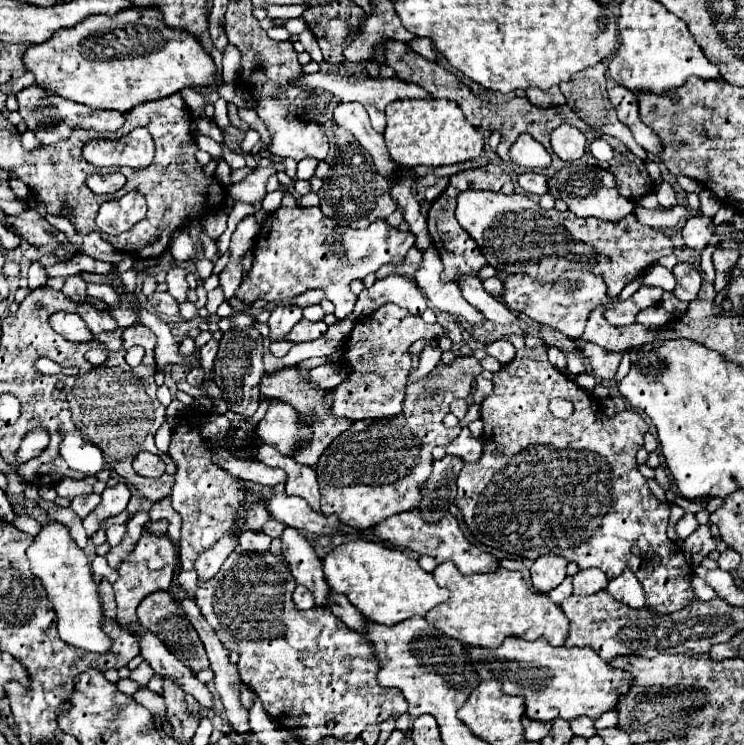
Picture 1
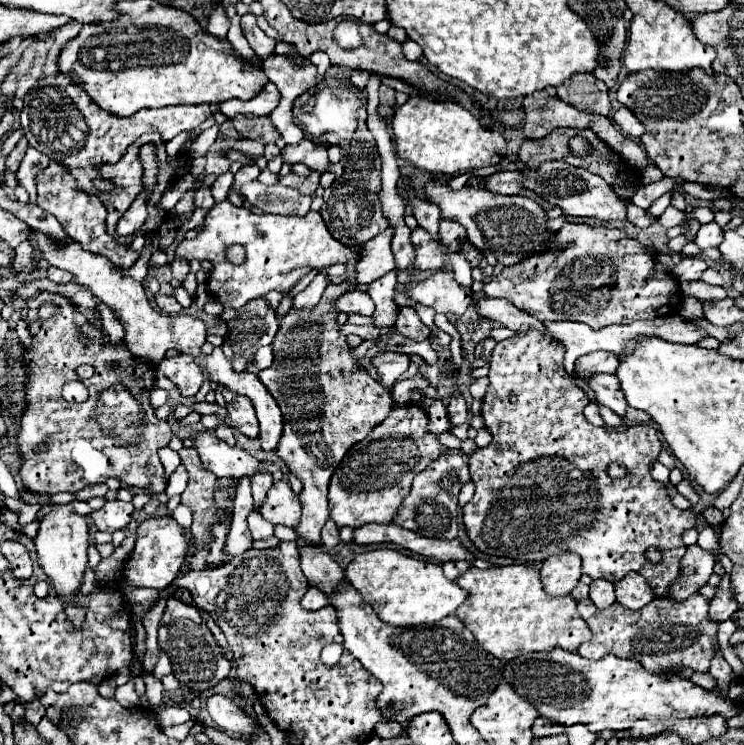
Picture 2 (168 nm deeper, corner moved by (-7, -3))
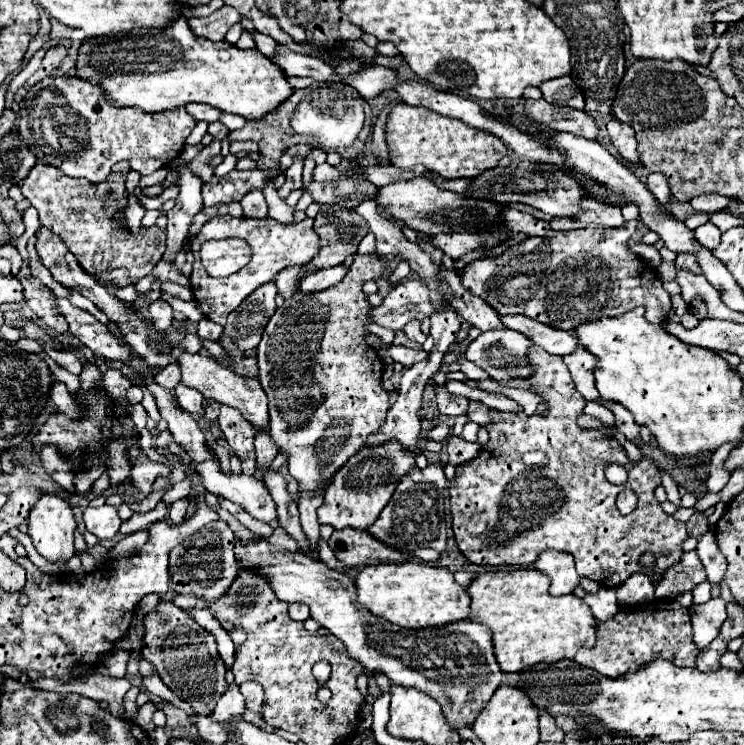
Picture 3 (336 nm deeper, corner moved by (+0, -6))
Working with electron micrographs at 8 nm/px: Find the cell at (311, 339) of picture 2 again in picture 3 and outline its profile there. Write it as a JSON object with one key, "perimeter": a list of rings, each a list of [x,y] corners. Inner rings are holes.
{"perimeter":[[[356,254],[354,256],[354,264],[352,268],[348,270],[348,274],[332,288],[324,290],[324,292],[314,292],[314,294],[304,294],[304,292],[296,292],[296,296],[292,296],[292,300],[286,300],[284,306],[276,308],[274,316],[270,318],[270,322],[266,324],[264,328],[264,338],[260,340],[260,346],[258,346],[258,368],[260,368],[260,374],[258,374],[258,380],[262,384],[262,390],[266,392],[268,396],[268,404],[270,404],[270,438],[272,442],[278,446],[278,452],[284,454],[288,458],[288,474],[298,482],[298,498],[302,494],[318,494],[328,482],[330,478],[334,476],[334,472],[356,452],[360,450],[366,440],[370,438],[370,434],[374,434],[376,430],[380,430],[384,426],[384,420],[386,420],[386,412],[390,408],[390,402],[388,402],[388,394],[386,390],[382,388],[382,370],[384,370],[384,364],[380,362],[376,350],[372,350],[366,342],[364,342],[364,336],[368,334],[364,330],[364,324],[368,324],[368,308],[370,304],[366,302],[366,294],[362,292],[362,286],[368,282],[368,280],[374,280],[374,278],[380,278],[388,272],[388,262],[384,260],[384,256],[380,254]],[[334,422],[346,422],[346,434],[344,436],[338,436],[334,434]]]}

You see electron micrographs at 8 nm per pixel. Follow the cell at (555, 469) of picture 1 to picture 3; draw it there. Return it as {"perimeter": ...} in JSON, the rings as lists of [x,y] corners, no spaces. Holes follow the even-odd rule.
{"perimeter":[[[532,342],[526,358],[530,370],[526,382],[542,398],[546,412],[528,416],[524,412],[488,410],[492,422],[484,428],[490,440],[476,458],[456,466],[456,478],[448,488],[458,548],[470,562],[490,566],[530,566],[544,550],[570,552],[576,558],[578,574],[606,588],[616,588],[628,576],[640,572],[638,558],[650,550],[656,556],[656,570],[648,576],[664,574],[670,564],[680,560],[688,532],[686,524],[668,516],[654,496],[654,488],[660,484],[656,462],[650,456],[632,462],[624,446],[612,436],[578,426],[577,418],[586,400],[576,392],[560,356],[548,354]],[[530,450],[544,452],[548,464],[534,468],[522,462],[522,456]],[[612,462],[628,470],[628,480],[622,486],[614,486],[604,478],[604,468]],[[624,488],[634,490],[638,496],[638,504],[628,516],[616,508],[616,496]]]}

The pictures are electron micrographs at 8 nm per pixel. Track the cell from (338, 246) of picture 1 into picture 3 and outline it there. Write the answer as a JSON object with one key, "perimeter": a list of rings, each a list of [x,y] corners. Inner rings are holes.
{"perimeter":[[[230,214],[226,216],[214,216],[212,220],[208,220],[200,232],[196,234],[196,238],[192,238],[190,242],[190,250],[196,258],[194,262],[194,270],[190,276],[190,286],[194,292],[194,298],[198,302],[198,306],[202,308],[204,316],[210,318],[212,322],[224,326],[226,316],[240,306],[240,302],[250,296],[256,288],[260,288],[262,284],[270,282],[276,278],[278,272],[282,272],[288,266],[304,266],[308,264],[318,252],[320,252],[320,238],[312,228],[312,218],[304,218],[298,224],[282,224],[274,218],[264,218],[264,220],[256,220],[256,218],[234,218]],[[212,238],[242,238],[250,244],[252,248],[252,260],[238,270],[236,274],[232,274],[230,278],[212,278],[204,266],[198,262],[198,250],[206,240]]]}

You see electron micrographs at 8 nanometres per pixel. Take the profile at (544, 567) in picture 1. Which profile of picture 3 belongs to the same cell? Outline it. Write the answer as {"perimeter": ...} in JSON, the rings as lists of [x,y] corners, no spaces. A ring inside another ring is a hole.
{"perimeter":[[[542,552],[534,562],[534,568],[550,576],[550,594],[562,596],[574,592],[580,582],[580,576],[574,568],[574,558],[564,552]]]}

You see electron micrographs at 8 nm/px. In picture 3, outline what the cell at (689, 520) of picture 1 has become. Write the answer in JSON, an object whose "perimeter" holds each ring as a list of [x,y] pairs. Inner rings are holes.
{"perimeter":[[[706,532],[700,540],[698,540],[698,558],[700,562],[704,564],[706,568],[706,574],[708,574],[708,582],[720,582],[724,578],[724,572],[726,572],[726,558],[724,554],[720,552],[718,544],[716,544],[716,536],[714,532]]]}

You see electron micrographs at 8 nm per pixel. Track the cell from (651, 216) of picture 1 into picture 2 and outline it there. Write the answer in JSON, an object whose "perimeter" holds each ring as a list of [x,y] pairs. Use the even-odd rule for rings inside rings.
{"perimeter":[[[627,201],[627,221],[631,221],[637,227],[649,227],[653,223],[653,217],[649,217],[645,209],[639,209],[631,201]]]}

